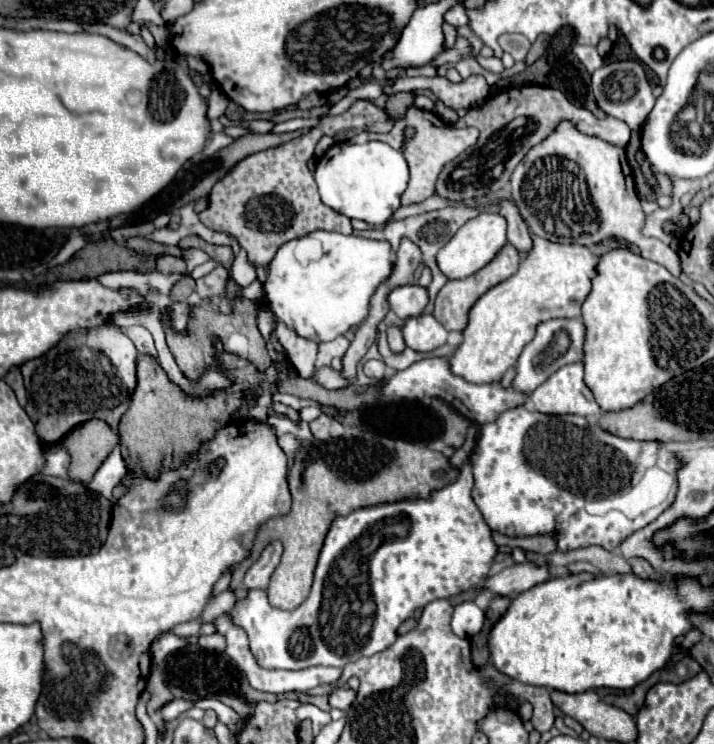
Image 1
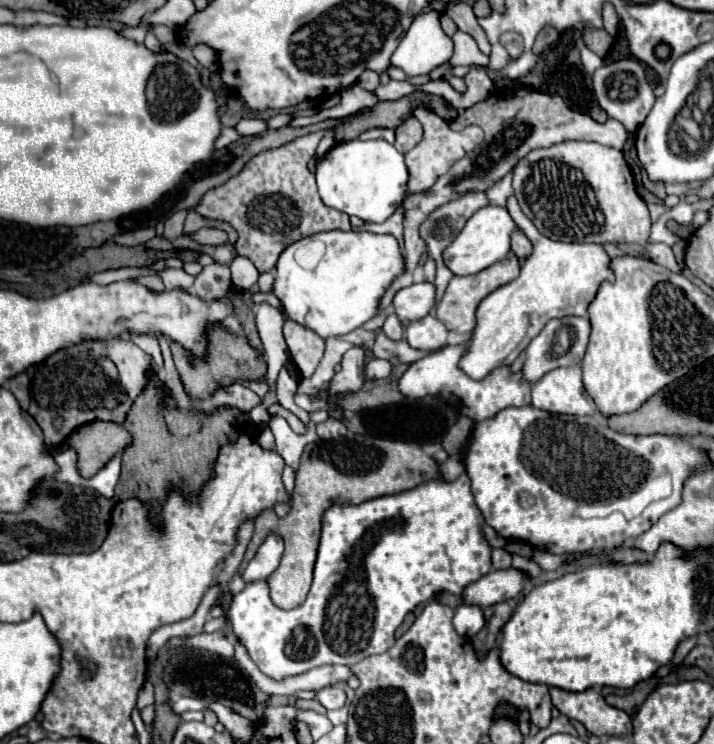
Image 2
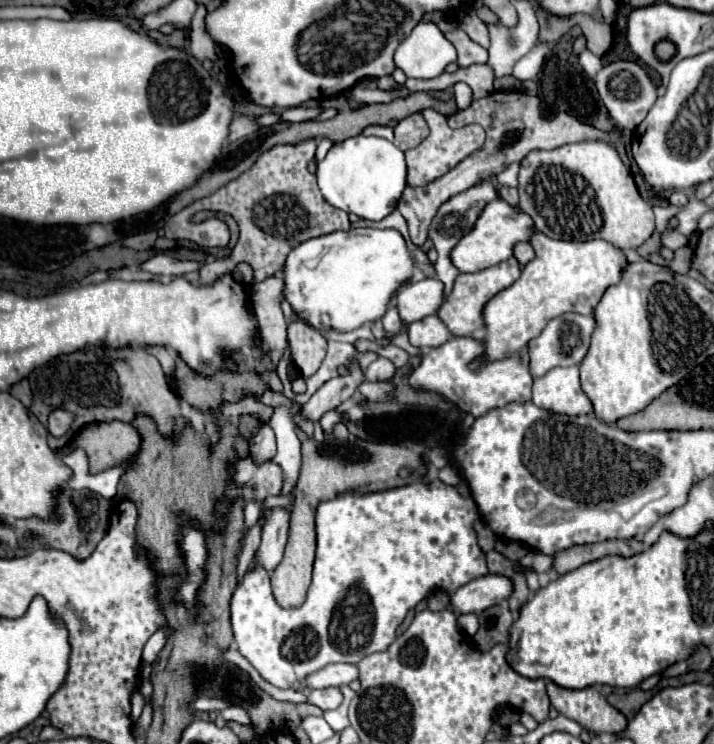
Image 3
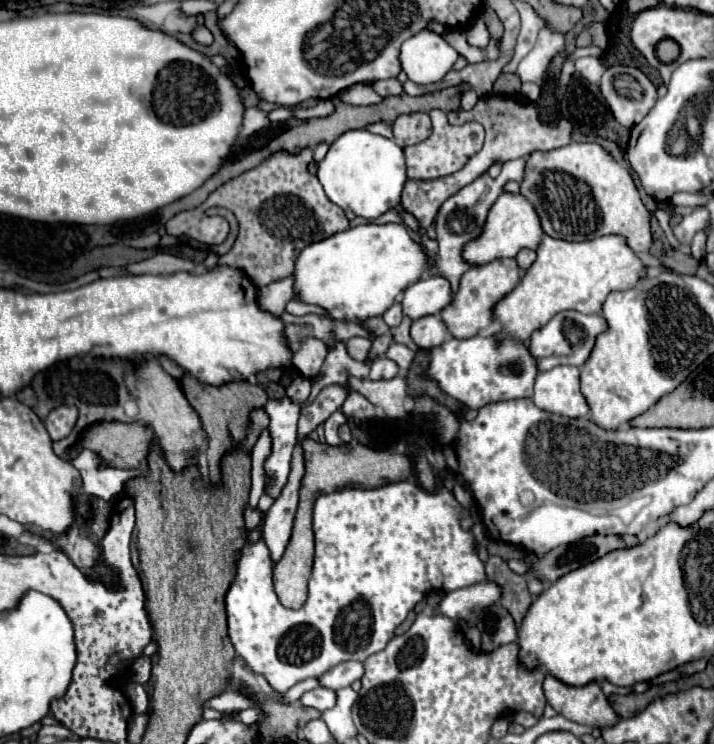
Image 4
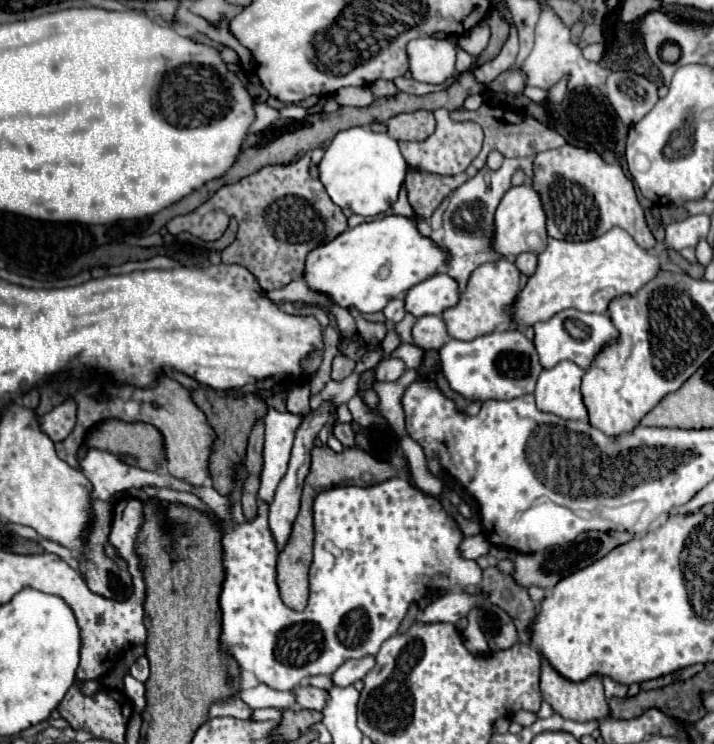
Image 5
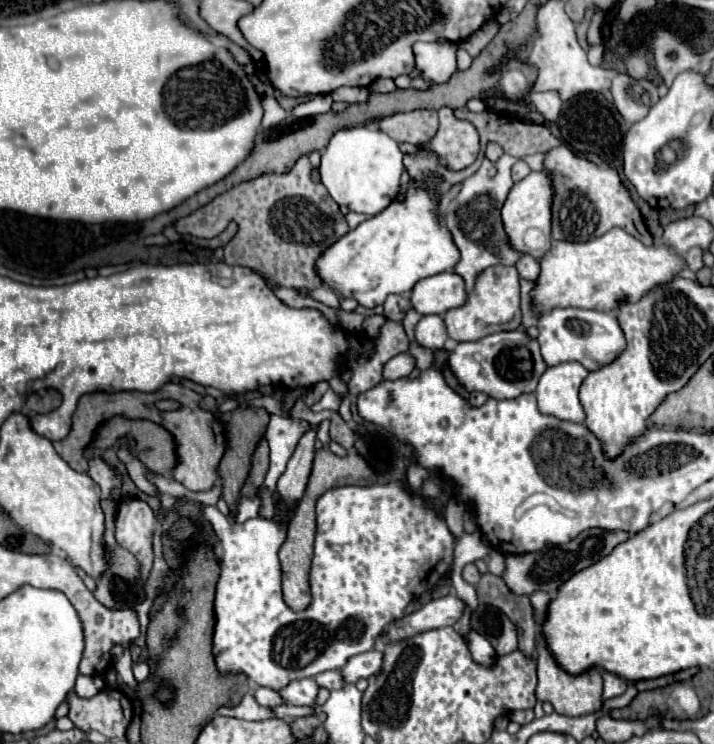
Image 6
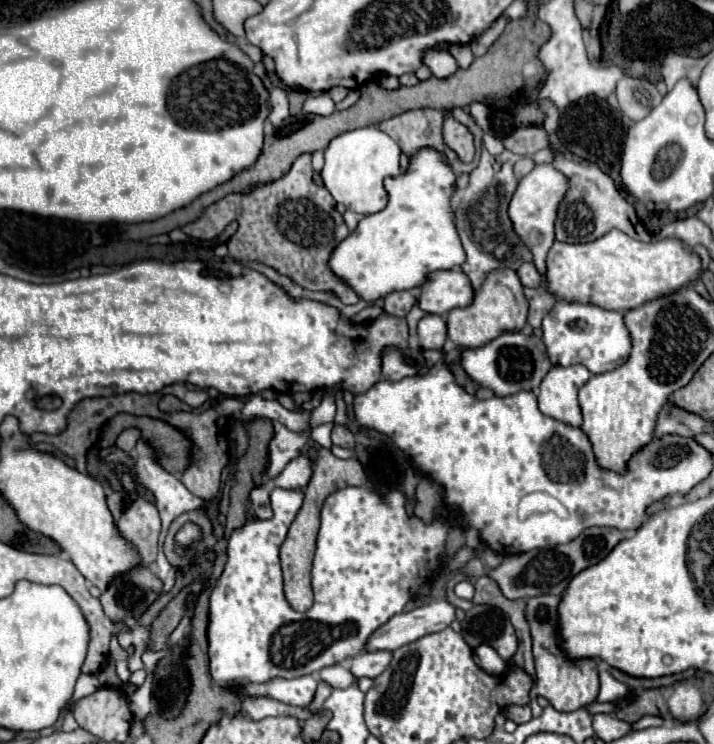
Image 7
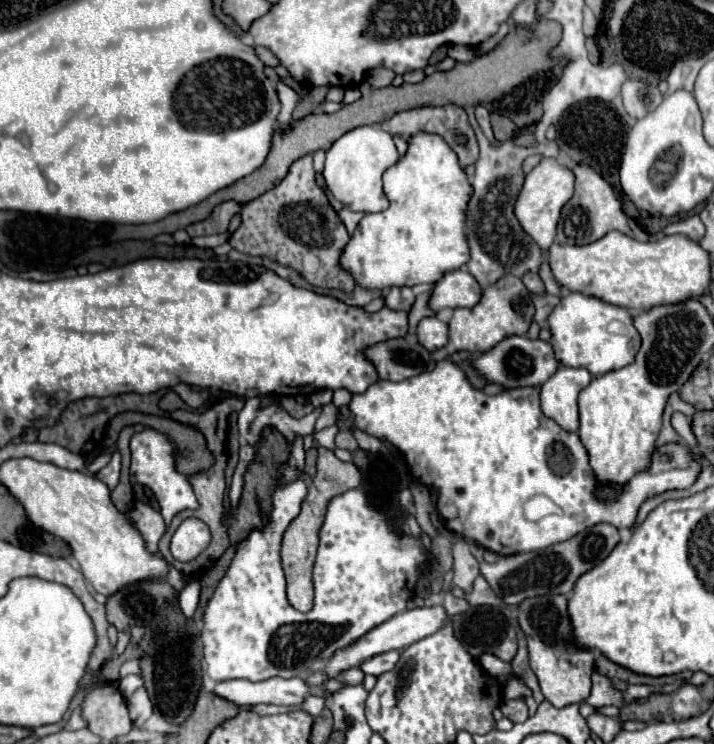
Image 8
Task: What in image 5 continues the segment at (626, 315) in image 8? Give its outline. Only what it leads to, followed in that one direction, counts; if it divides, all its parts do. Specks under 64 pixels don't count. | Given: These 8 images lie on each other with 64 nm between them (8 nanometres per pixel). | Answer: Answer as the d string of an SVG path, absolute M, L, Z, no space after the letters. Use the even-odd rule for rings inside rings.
M574 308L562 310L550 320L534 324L534 348L538 352L542 368L554 368L558 362L568 360L586 370L592 364L594 356L600 352L600 348L616 336L618 332L610 322L608 314L586 314Z

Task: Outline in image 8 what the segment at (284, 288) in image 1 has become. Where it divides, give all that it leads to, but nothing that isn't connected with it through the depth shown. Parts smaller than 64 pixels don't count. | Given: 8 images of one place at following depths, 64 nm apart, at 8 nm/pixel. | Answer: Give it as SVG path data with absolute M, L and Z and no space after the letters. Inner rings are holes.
M416 134L408 144L406 156L384 172L384 192L390 206L378 214L366 214L346 244L344 256L340 256L340 268L352 274L356 284L362 288L376 288L380 292L392 286L412 288L416 284L434 284L442 274L458 270L468 262L470 254L464 236L464 210L472 194L472 186L464 168L460 168L456 154L440 136Z

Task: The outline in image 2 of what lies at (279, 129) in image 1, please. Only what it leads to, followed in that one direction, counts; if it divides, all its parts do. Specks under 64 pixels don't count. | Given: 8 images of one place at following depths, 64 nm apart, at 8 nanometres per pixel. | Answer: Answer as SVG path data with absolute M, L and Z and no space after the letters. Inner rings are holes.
M352 84L340 92L340 104L336 104L334 108L328 108L328 110L320 110L314 116L297 117L289 123L289 126L304 127L322 122L322 120L328 120L328 118L344 118L344 116L354 114L360 108L376 106L378 102L380 100L372 90L366 90L366 88L360 88L358 84Z

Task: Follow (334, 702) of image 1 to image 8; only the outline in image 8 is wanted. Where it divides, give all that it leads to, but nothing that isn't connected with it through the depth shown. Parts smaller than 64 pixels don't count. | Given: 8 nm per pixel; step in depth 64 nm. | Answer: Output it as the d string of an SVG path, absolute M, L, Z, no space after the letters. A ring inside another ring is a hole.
M268 678L264 682L250 680L226 680L218 682L214 694L238 704L238 706L254 706L254 704L282 704L282 706L300 706L312 688L304 684L304 678Z

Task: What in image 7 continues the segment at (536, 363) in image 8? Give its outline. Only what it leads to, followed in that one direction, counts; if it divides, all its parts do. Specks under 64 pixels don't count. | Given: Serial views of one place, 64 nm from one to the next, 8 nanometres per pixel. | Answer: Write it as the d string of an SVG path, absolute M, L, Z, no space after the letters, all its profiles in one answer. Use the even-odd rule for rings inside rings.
M504 332L484 346L462 348L460 366L482 388L490 388L496 396L512 396L522 390L536 390L552 364L540 338L526 336L522 332Z

